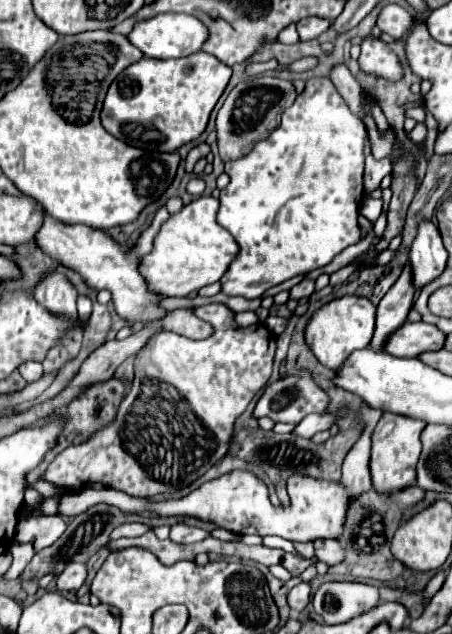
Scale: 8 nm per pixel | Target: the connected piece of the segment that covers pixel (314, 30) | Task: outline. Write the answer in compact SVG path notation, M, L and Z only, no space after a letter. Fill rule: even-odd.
M312 17L312 19L304 19L304 21L300 21L296 27L298 27L300 41L308 41L308 39L316 39L320 33L324 33L324 31L330 27L330 21Z

